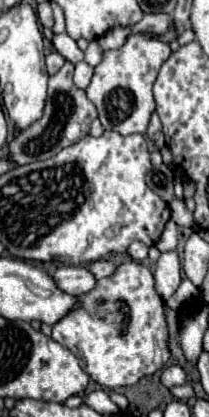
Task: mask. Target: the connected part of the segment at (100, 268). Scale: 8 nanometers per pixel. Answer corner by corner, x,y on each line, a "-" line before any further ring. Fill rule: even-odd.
98,260
98,262
92,262
92,264
88,264
86,266
92,274
94,274
94,278
96,280
100,280
100,278
104,278
104,276
110,276
112,272
114,272
114,264
112,262
108,262
108,260

